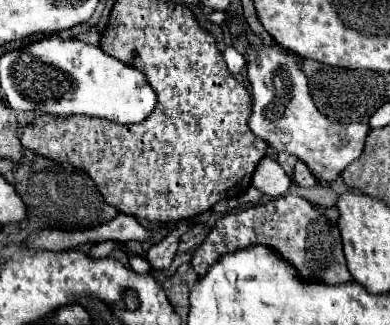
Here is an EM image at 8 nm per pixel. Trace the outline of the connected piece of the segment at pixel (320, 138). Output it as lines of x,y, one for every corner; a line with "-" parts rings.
255,44
255,50
247,48
247,78
251,84
253,110
249,118
249,130
267,142
275,152
289,152
303,160
311,172
329,184
339,172
363,152
369,128
365,124
335,124
329,122
313,104
307,78
299,70
299,54
283,48
281,44
263,46

